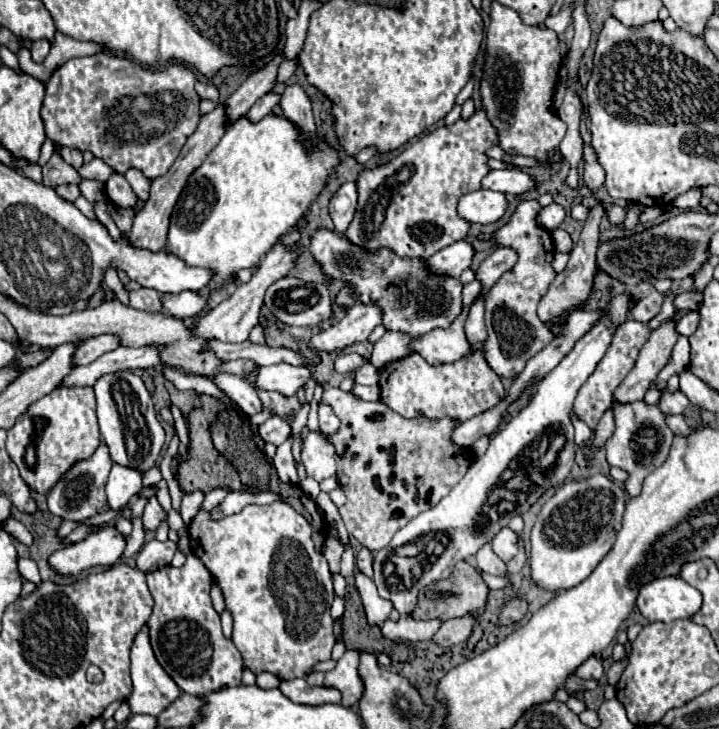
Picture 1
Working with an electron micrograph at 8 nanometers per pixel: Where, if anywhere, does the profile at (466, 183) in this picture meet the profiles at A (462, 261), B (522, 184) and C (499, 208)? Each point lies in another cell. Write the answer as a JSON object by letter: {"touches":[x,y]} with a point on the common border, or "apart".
{"A":{"touches":[442,248]},"B":{"touches":[483,178]},"C":{"touches":[458,202]}}

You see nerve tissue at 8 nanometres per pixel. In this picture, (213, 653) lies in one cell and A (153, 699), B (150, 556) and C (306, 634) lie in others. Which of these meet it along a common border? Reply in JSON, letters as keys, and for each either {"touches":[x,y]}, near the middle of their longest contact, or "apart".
{"A":{"touches":[160,663]},"B":{"touches":[157,569]},"C":{"touches":[204,565]}}

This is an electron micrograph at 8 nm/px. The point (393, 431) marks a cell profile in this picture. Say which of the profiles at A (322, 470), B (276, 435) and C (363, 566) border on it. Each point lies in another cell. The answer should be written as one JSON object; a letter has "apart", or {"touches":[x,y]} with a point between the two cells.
{"A":{"touches":[333,455]},"B":"apart","C":{"touches":[368,549]}}

